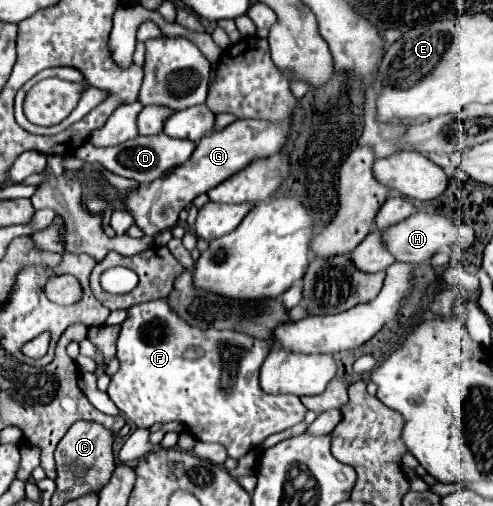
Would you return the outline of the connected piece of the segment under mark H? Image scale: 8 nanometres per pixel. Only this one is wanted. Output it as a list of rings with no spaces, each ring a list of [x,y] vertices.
[[[418,212],[416,216],[406,218],[404,222],[396,224],[394,228],[384,230],[384,242],[392,256],[396,256],[398,262],[412,262],[412,264],[422,264],[430,262],[430,258],[438,252],[446,252],[448,246],[454,246],[458,250],[468,250],[472,248],[476,240],[476,232],[472,226],[458,224],[446,216],[440,214],[428,214],[428,212]]]

